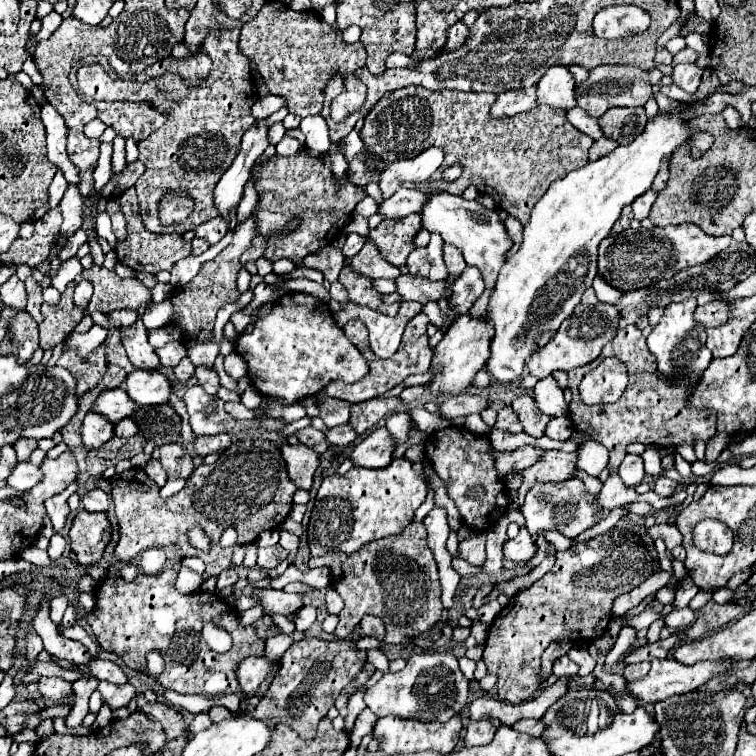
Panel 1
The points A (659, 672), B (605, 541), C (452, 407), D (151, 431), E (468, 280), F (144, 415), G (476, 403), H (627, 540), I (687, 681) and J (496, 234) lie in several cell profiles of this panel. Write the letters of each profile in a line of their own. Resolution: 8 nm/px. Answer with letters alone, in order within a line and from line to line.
A I
B H
C G
D F
E
J

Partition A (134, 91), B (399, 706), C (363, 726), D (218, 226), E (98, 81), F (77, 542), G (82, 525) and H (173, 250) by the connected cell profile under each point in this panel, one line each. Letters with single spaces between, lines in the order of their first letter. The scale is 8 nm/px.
A E
B
C
D
F G
H

